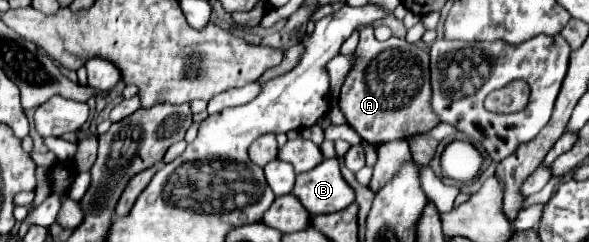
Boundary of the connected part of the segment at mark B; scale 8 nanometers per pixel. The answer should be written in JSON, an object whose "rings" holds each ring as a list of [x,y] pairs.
{"rings":[[[338,158],[322,160],[314,170],[296,174],[292,194],[310,214],[340,212],[354,202],[354,190],[344,182]]]}

